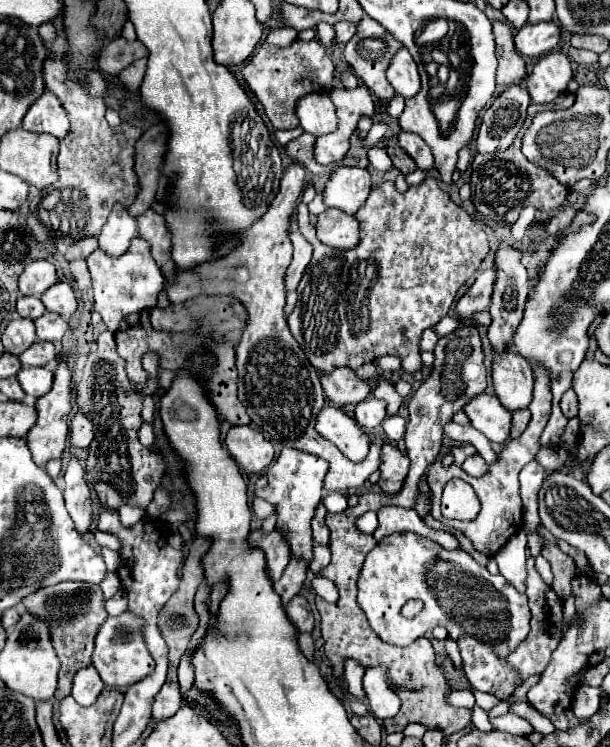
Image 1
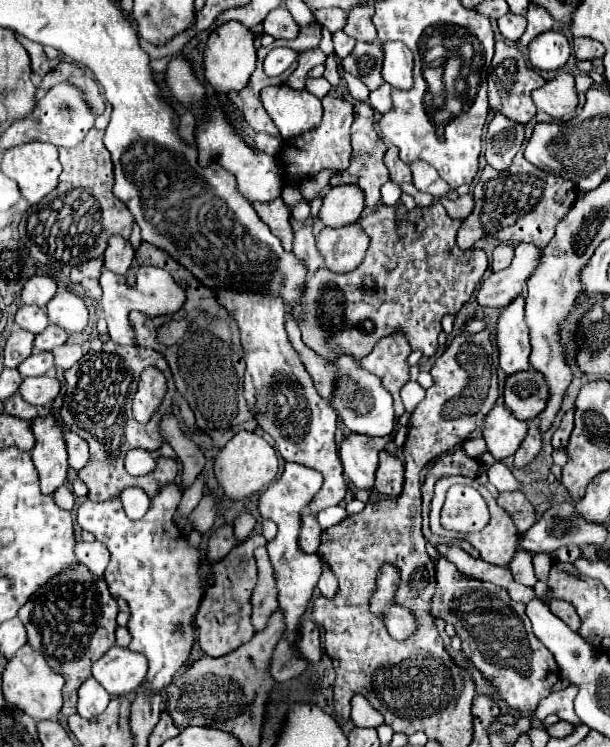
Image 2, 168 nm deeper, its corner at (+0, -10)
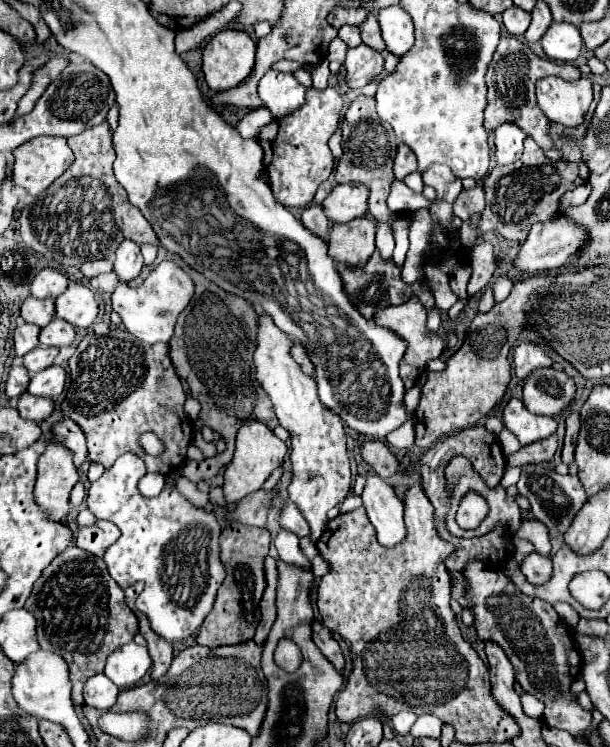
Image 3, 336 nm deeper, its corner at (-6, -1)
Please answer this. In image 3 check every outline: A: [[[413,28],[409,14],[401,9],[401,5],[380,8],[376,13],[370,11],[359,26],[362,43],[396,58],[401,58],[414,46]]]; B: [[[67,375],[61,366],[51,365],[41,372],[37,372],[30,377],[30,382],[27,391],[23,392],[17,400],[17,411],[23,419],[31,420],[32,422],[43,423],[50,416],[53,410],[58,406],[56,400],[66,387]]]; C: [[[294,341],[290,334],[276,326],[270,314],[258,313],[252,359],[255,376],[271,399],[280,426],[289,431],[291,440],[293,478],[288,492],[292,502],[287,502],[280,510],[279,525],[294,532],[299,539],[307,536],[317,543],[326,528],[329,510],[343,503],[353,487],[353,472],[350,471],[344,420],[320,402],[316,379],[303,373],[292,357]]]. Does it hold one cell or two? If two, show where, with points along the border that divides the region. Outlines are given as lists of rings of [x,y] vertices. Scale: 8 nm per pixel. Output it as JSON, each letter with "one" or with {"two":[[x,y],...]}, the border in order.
{"A":{"two":[[376,13],[375,16],[386,52]]},"B":{"two":[[27,391],[41,396],[55,400]]},"C":{"two":[[292,502],[298,507],[310,527],[310,536]]}}

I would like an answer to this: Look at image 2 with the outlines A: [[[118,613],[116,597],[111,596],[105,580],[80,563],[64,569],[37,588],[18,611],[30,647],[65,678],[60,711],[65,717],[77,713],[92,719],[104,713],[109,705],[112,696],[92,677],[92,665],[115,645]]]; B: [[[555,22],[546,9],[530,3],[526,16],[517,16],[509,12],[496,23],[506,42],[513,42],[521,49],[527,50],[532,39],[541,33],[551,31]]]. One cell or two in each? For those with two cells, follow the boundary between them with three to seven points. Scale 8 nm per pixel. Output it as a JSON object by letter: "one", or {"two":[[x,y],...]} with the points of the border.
{"A":{"two":[[91,677],[77,690],[77,712]]},"B":{"two":[[526,16],[525,29],[517,43]]}}

